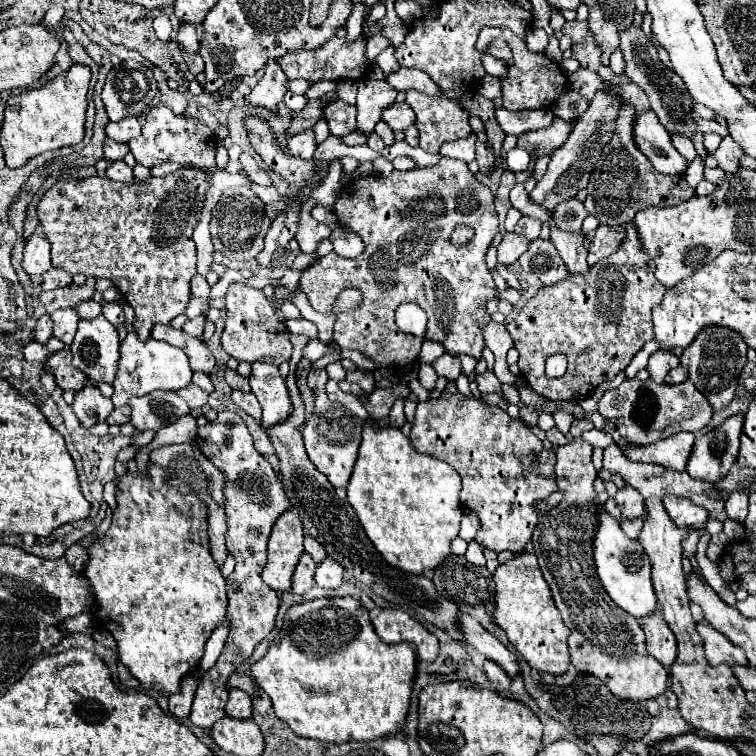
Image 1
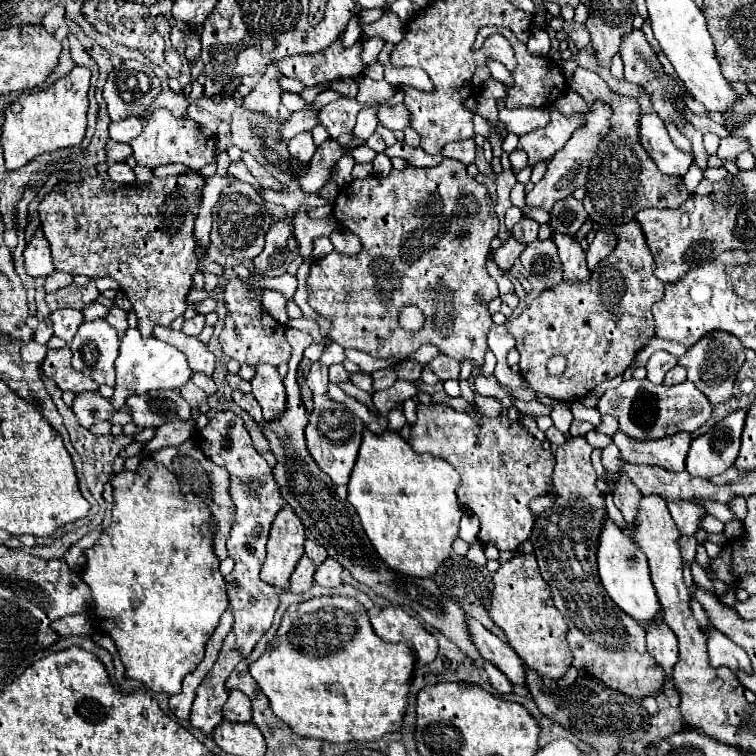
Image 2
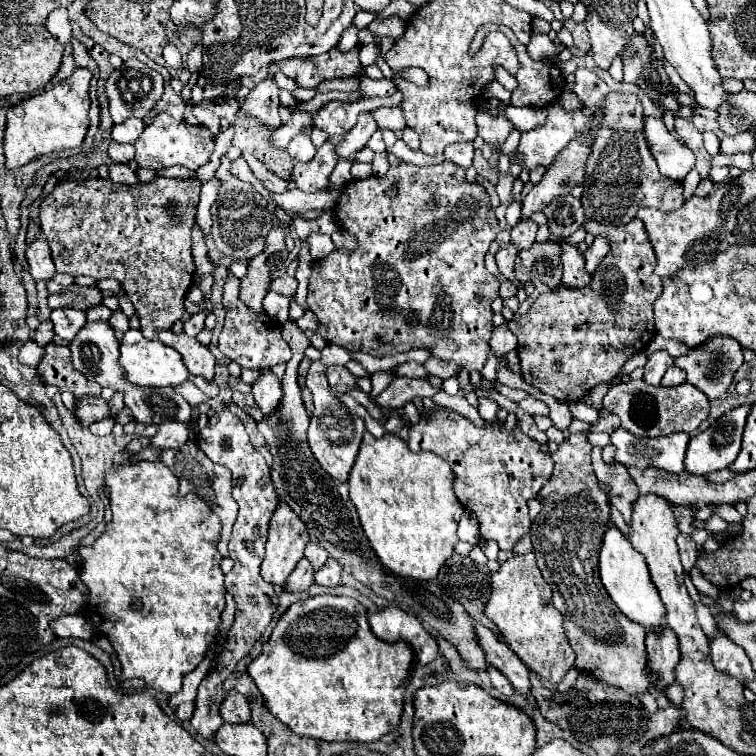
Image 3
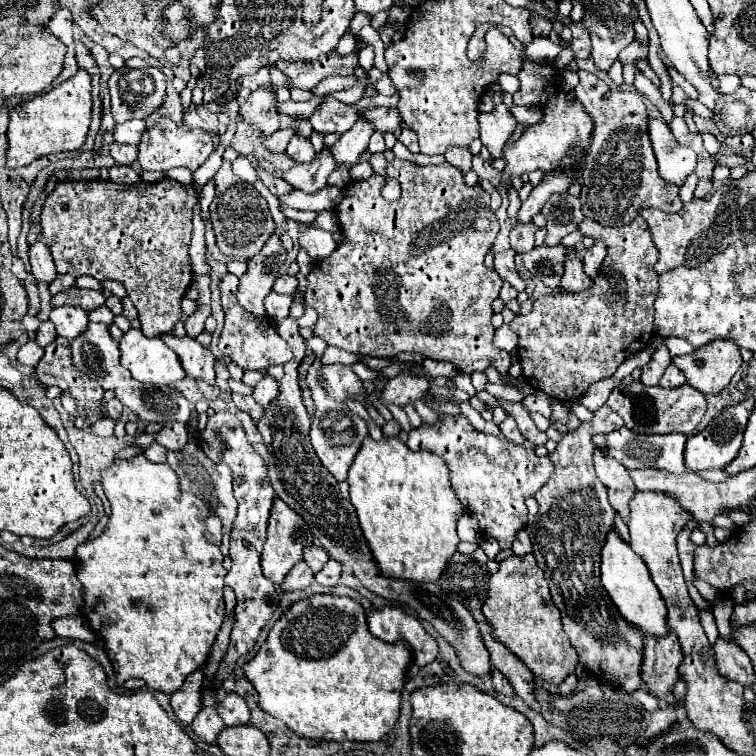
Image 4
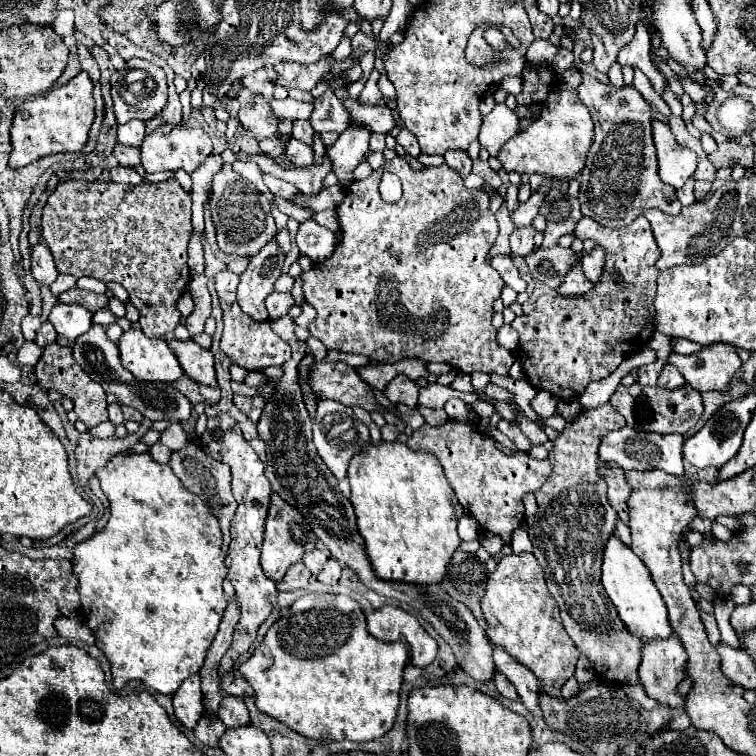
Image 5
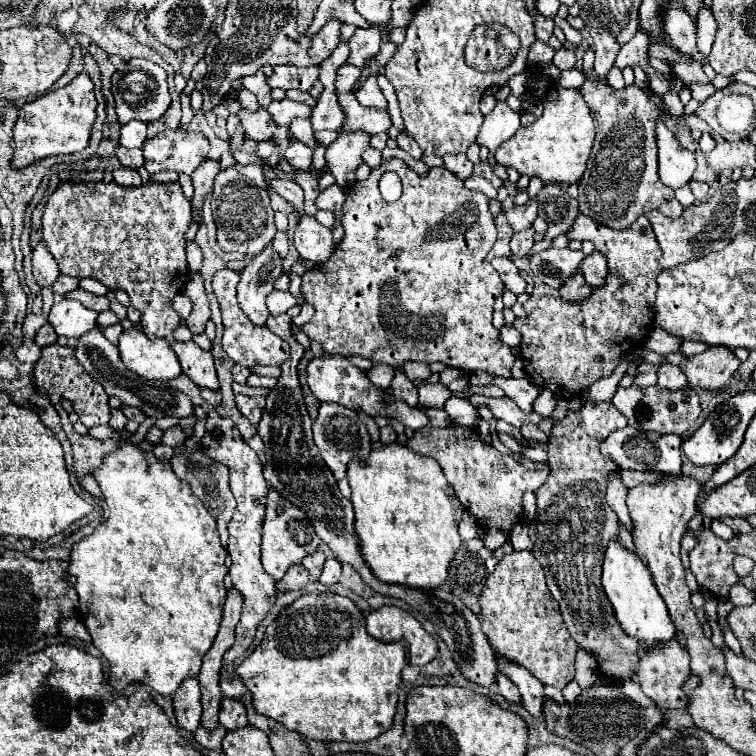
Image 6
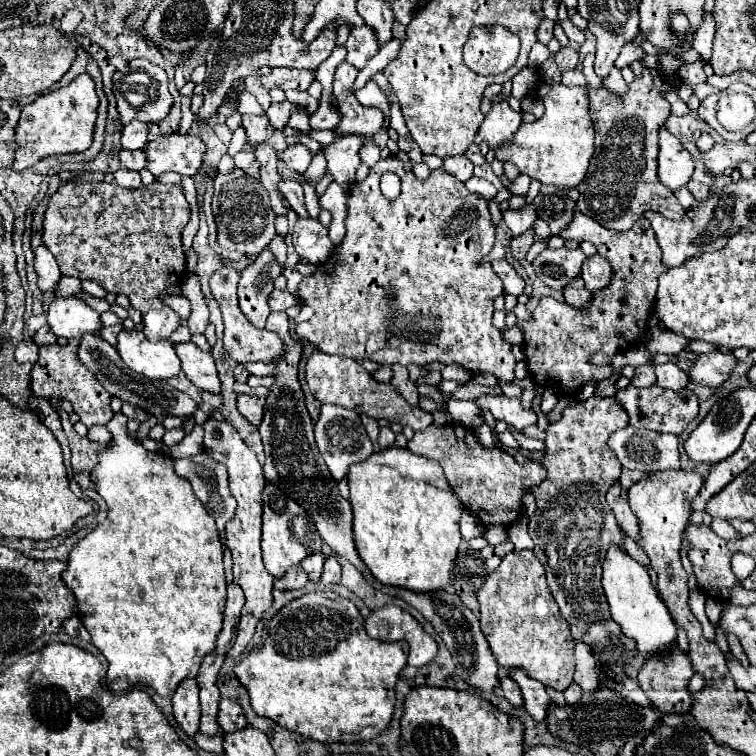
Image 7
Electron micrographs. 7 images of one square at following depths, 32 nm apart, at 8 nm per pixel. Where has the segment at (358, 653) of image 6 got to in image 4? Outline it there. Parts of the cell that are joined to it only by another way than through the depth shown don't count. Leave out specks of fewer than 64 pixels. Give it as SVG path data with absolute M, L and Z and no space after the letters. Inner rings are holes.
M312 594L294 602L288 610L282 612L256 656L248 660L242 670L258 692L258 706L270 716L282 720L296 734L312 740L374 742L386 736L398 720L400 694L410 662L414 660L416 666L426 666L434 662L436 656L436 640L422 628L422 624L414 616L406 614L402 608L384 606L380 610L372 610L368 614L366 626L364 608L356 600L334 594Z

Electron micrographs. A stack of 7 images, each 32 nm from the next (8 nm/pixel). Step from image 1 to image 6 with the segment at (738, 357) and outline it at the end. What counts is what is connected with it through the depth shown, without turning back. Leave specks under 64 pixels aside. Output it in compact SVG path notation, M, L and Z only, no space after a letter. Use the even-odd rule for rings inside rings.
M712 346L710 350L692 356L688 364L680 364L684 360L682 354L668 354L664 356L664 362L672 362L682 368L682 372L688 376L690 386L700 386L706 390L720 390L728 380L732 378L734 370L740 366L740 360L734 356L730 348Z

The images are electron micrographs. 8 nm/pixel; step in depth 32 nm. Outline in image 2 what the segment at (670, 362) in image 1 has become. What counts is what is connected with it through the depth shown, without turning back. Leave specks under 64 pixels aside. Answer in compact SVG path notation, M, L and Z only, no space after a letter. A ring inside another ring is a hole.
M654 352L650 356L650 360L646 362L646 380L650 380L652 384L662 384L664 374L668 372L668 368L676 366L676 358L668 352Z

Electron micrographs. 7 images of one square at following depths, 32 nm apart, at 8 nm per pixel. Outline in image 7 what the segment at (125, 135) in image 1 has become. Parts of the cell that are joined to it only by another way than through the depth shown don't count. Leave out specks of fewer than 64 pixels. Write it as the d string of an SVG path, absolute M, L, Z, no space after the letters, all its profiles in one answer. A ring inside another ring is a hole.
M132 120L128 126L122 130L122 146L128 150L138 150L146 148L146 136L148 136L148 124L140 120Z

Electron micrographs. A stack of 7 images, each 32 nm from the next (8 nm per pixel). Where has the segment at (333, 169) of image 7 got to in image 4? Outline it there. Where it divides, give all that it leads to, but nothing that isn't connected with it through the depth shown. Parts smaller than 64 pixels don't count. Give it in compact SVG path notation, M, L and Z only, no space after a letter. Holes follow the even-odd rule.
M358 120L348 132L344 132L340 140L330 148L336 166L352 168L354 164L358 164L362 152L368 150L370 136L372 136L372 124L364 124L364 120Z

